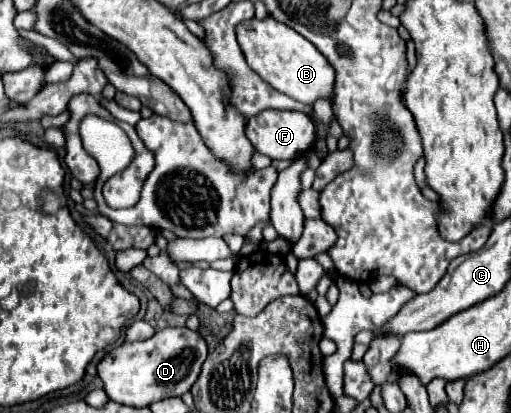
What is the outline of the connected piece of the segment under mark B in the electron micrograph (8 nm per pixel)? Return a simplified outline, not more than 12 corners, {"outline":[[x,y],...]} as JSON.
{"outline":[[272,16],[236,26],[248,66],[310,106],[332,96],[324,56]]}

